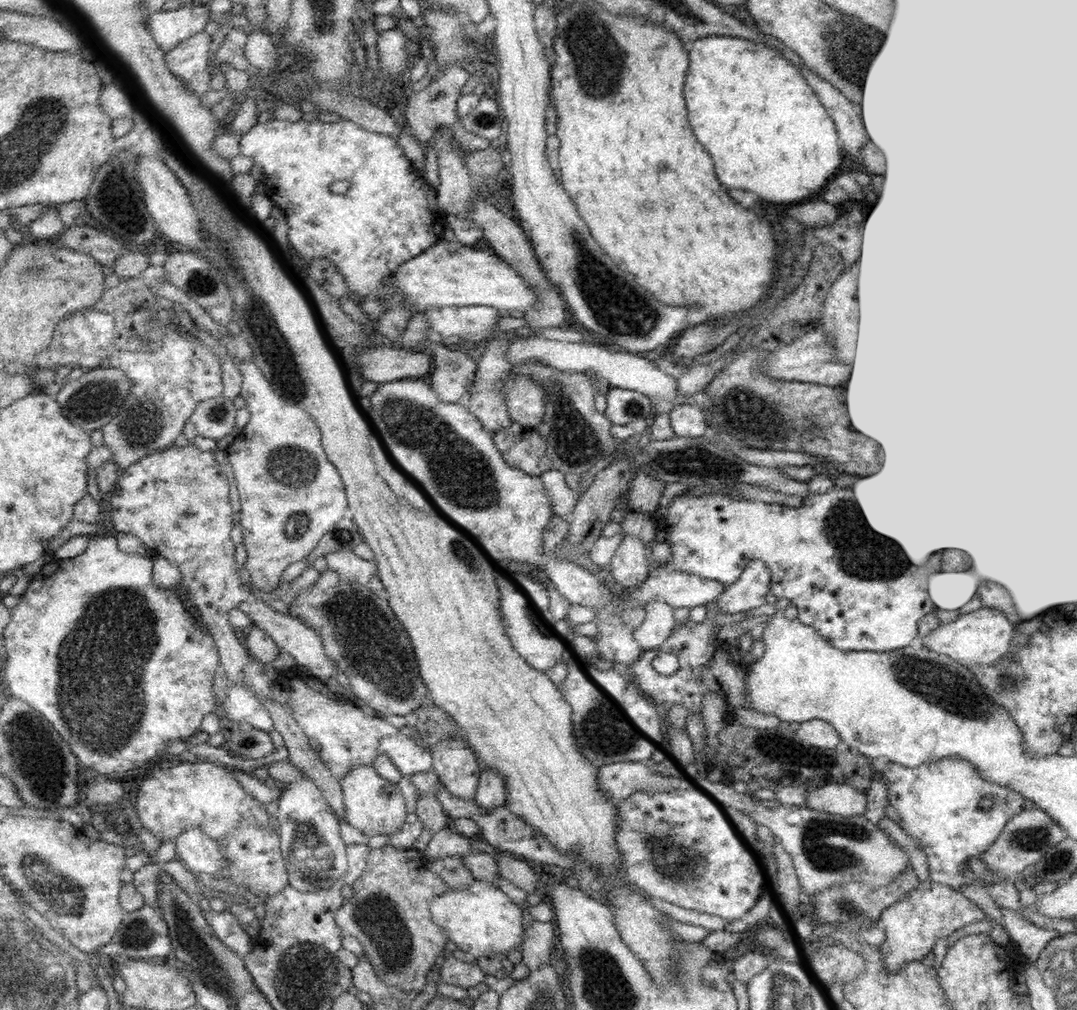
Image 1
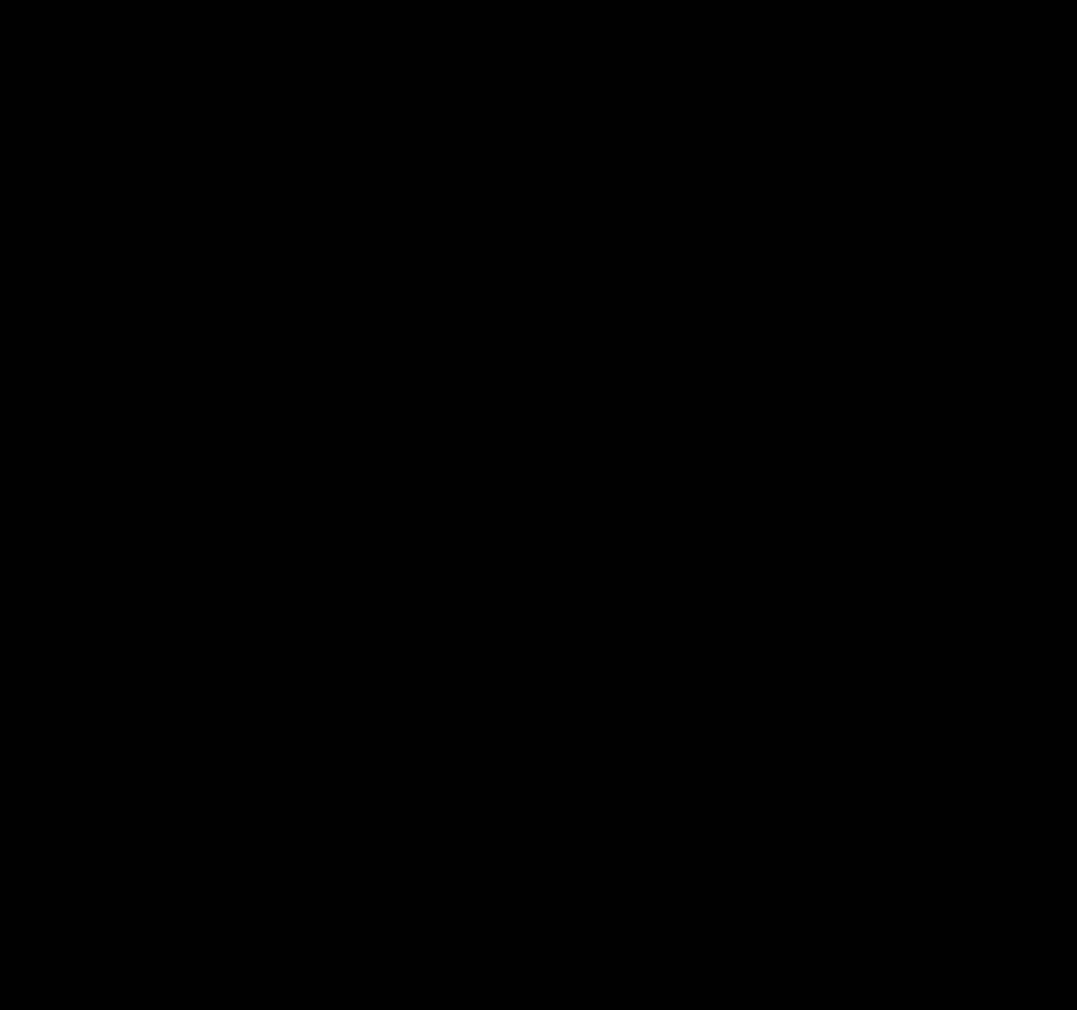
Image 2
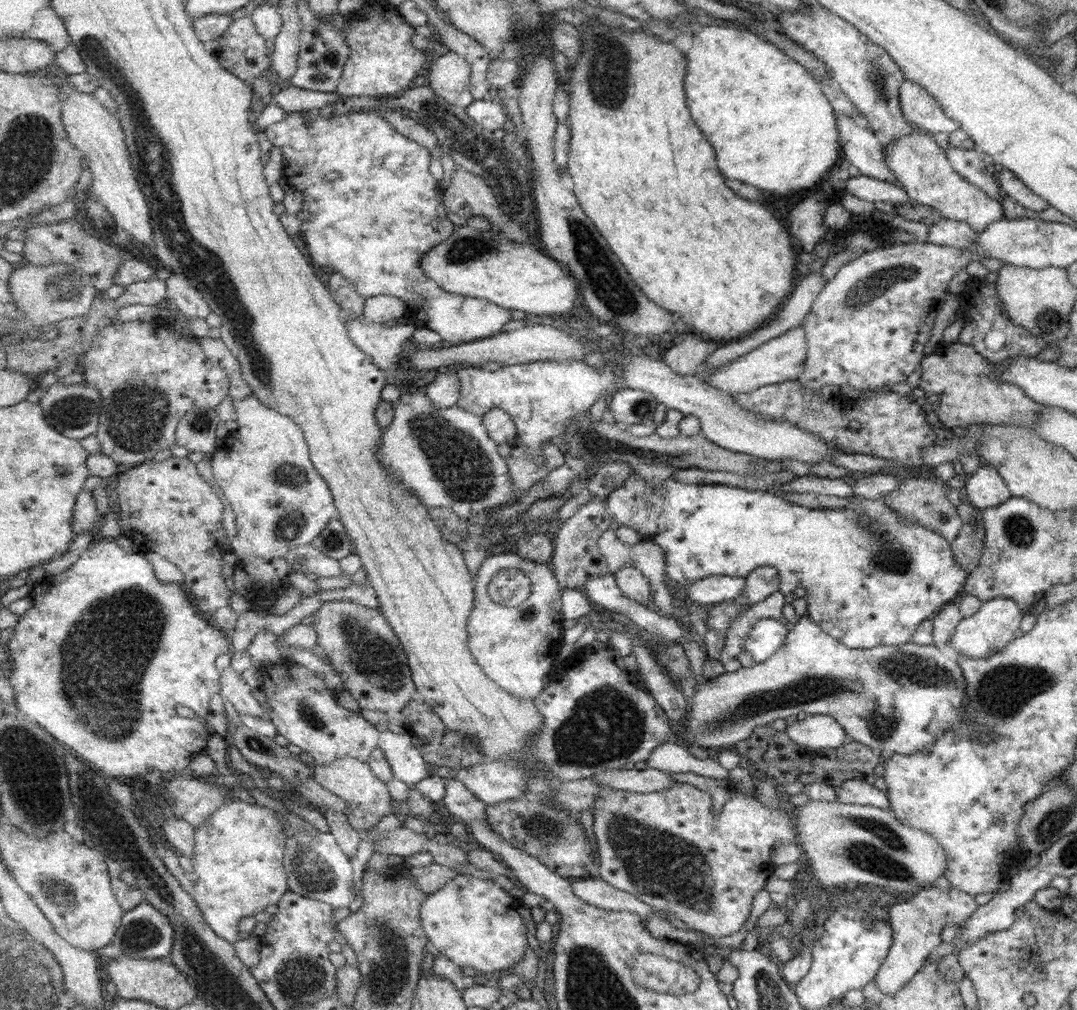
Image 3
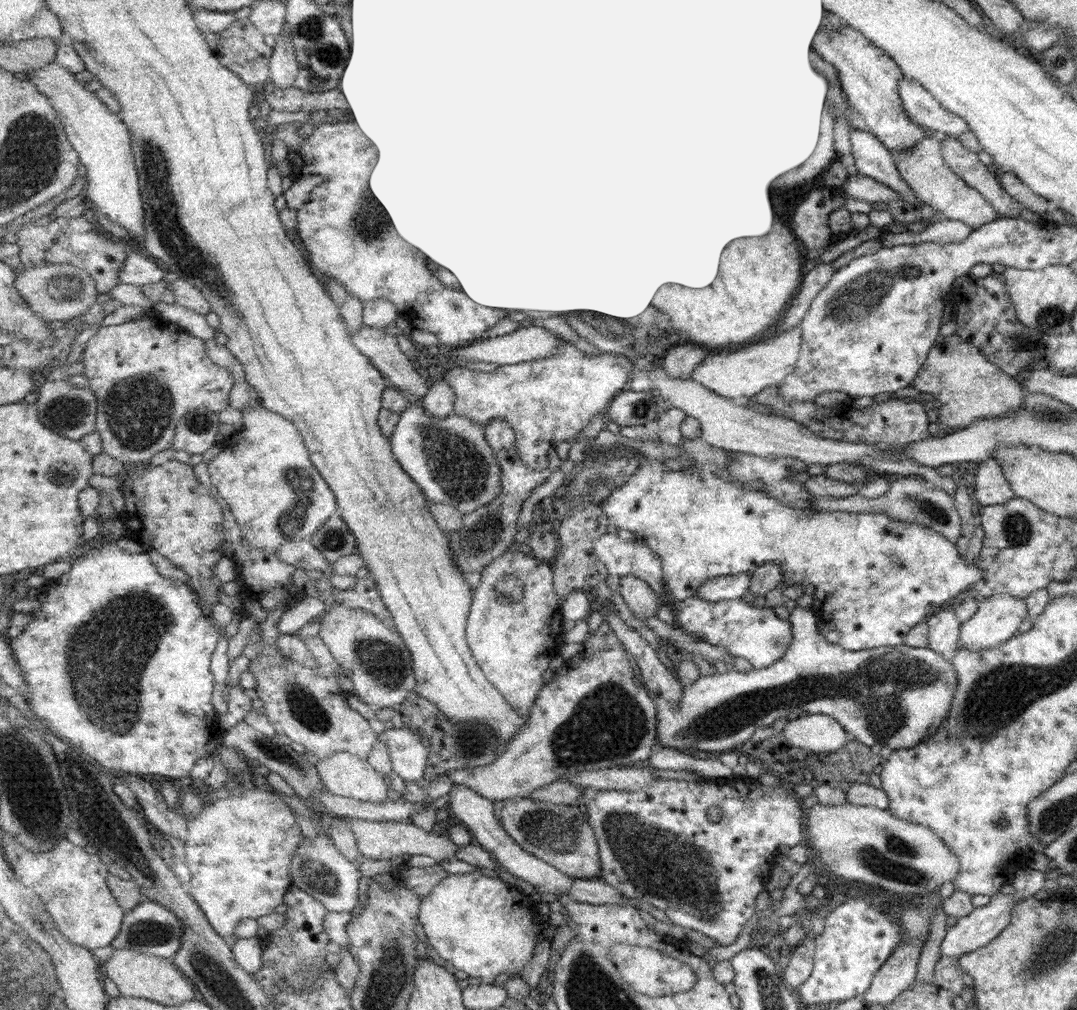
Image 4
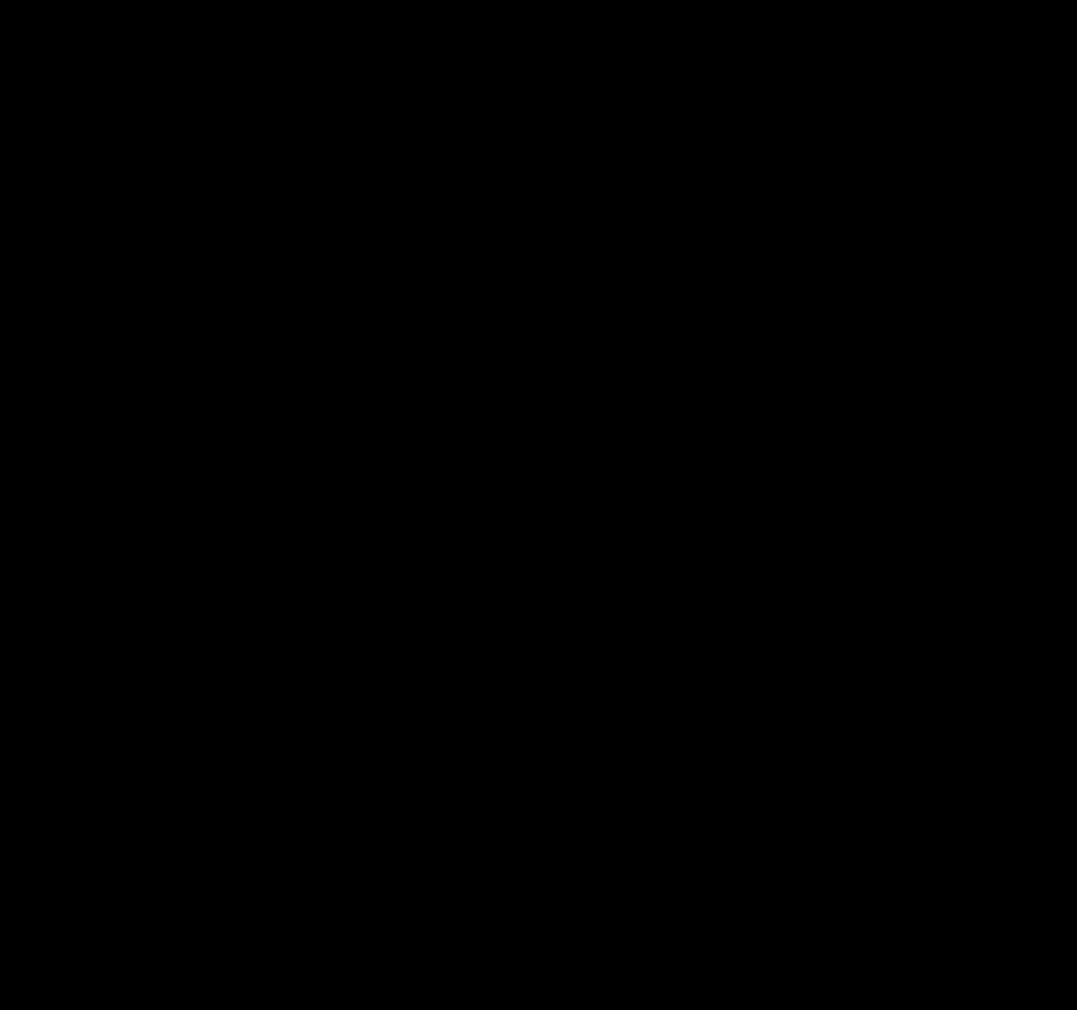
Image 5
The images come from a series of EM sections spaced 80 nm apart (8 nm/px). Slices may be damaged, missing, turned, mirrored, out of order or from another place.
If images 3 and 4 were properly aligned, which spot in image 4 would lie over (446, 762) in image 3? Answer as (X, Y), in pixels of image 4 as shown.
(446, 762)

